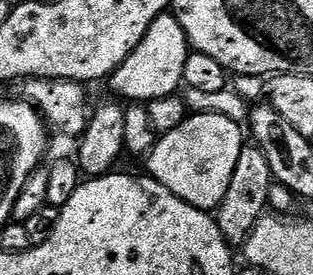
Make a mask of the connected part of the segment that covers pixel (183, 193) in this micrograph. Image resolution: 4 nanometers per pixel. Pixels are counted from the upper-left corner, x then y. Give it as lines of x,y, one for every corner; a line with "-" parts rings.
200,112
188,115
177,130
169,130
169,134
156,139
155,148
145,160
146,171
161,182
161,186
194,208
218,209
221,198
225,198
225,190
229,190
237,158
241,158
245,143
244,129
242,132
239,128
242,128
240,121
230,120
221,114

